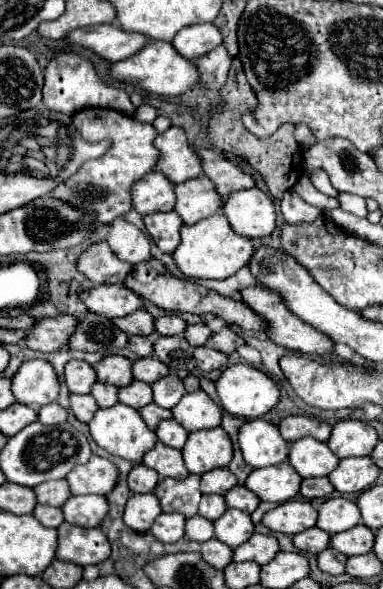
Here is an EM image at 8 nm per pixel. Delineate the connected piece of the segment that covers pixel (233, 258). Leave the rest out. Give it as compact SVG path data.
M212 214L192 226L184 224L180 228L180 244L172 252L172 256L174 256L178 270L186 278L224 280L246 266L248 258L252 256L252 250L254 250L254 246L252 246L250 238L232 234L232 230L228 230L228 220L222 214Z

